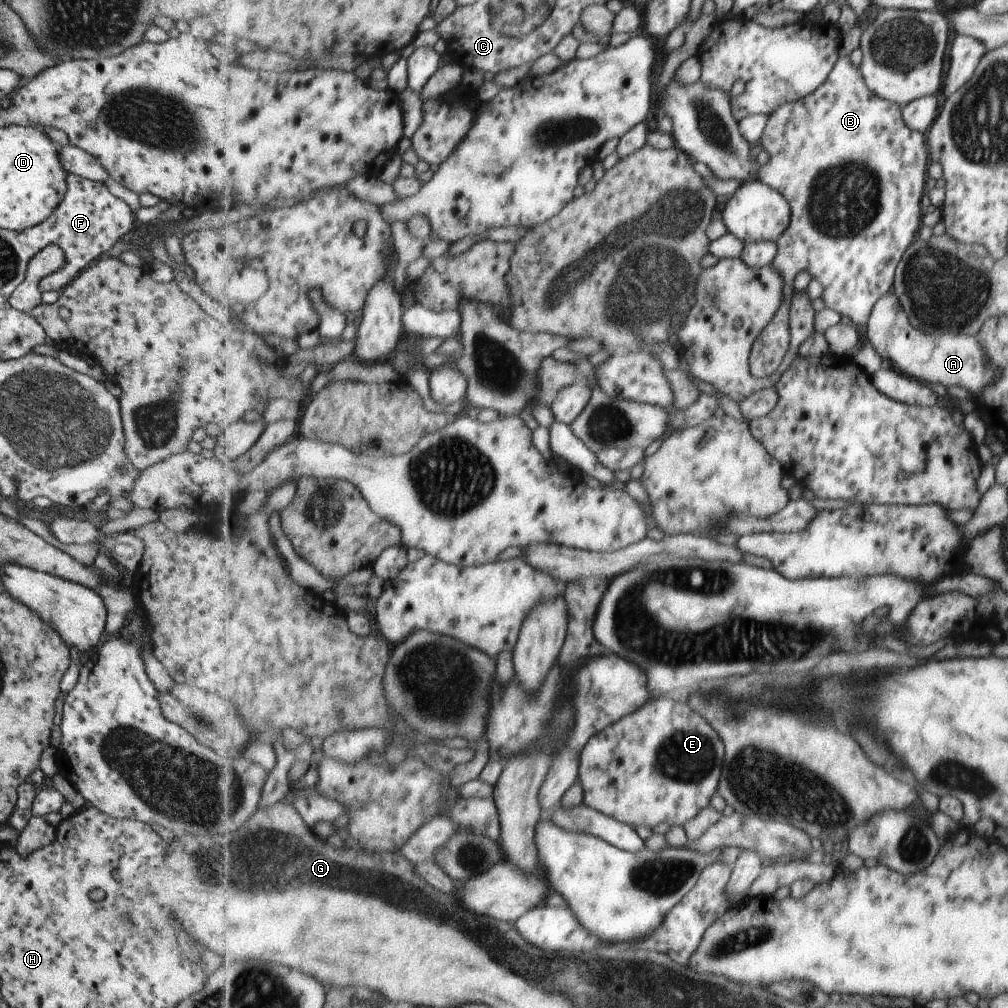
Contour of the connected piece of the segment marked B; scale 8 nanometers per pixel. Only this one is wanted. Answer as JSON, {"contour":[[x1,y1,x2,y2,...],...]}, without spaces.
{"contour":[[846,55,837,62,837,66,834,67,833,74,830,75,826,84,823,84,816,92,802,100,782,105,769,116,770,120,765,130,763,144,771,157,769,158,769,163,761,168,759,178,763,183,778,189,781,193,785,193,793,208,793,223,777,242,779,244,779,253,773,264,781,272,781,275,785,277,785,303,782,303,776,318,762,333,761,338,757,340,756,346,753,348,751,368,755,377,765,379,774,376,789,353,791,347,791,332,789,331,791,328,791,308,795,297,794,284,796,284,796,278,802,272,809,272,812,279,815,278,823,285,825,291,822,298,828,308,837,311,842,316,848,316,856,325,869,324,875,307,890,292,892,282,896,282,898,260,902,258,906,248,909,248,912,242,915,241,914,236,916,236,918,226,920,226,920,198,924,194,926,160,928,160,929,153,926,152,926,140,924,140,922,133,911,129,905,123,905,120,902,120,902,115,898,104,887,101,870,88,861,67,856,66,852,62,852,58]]}

